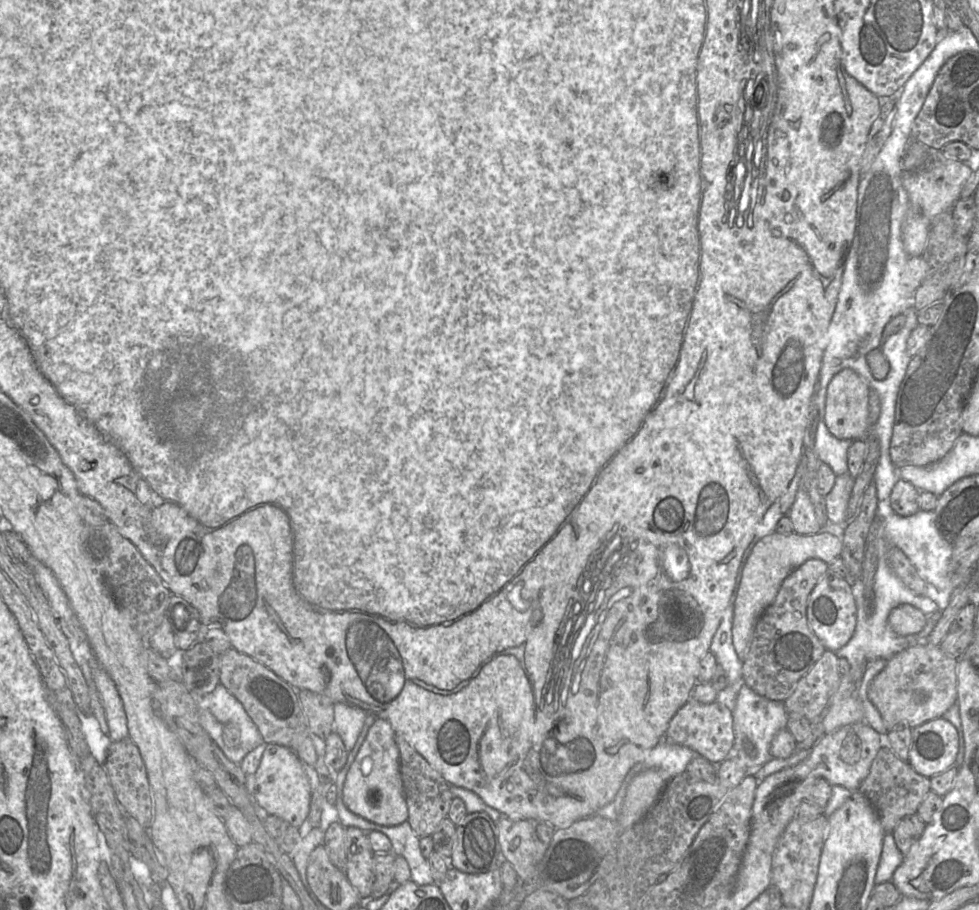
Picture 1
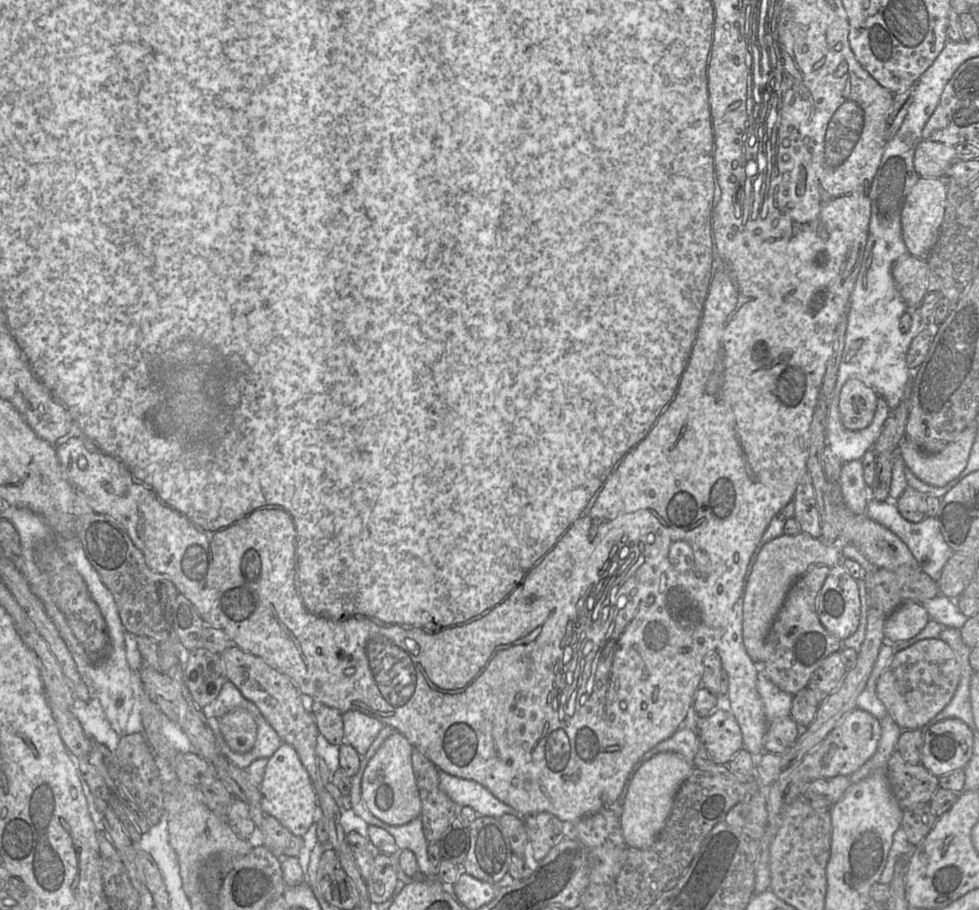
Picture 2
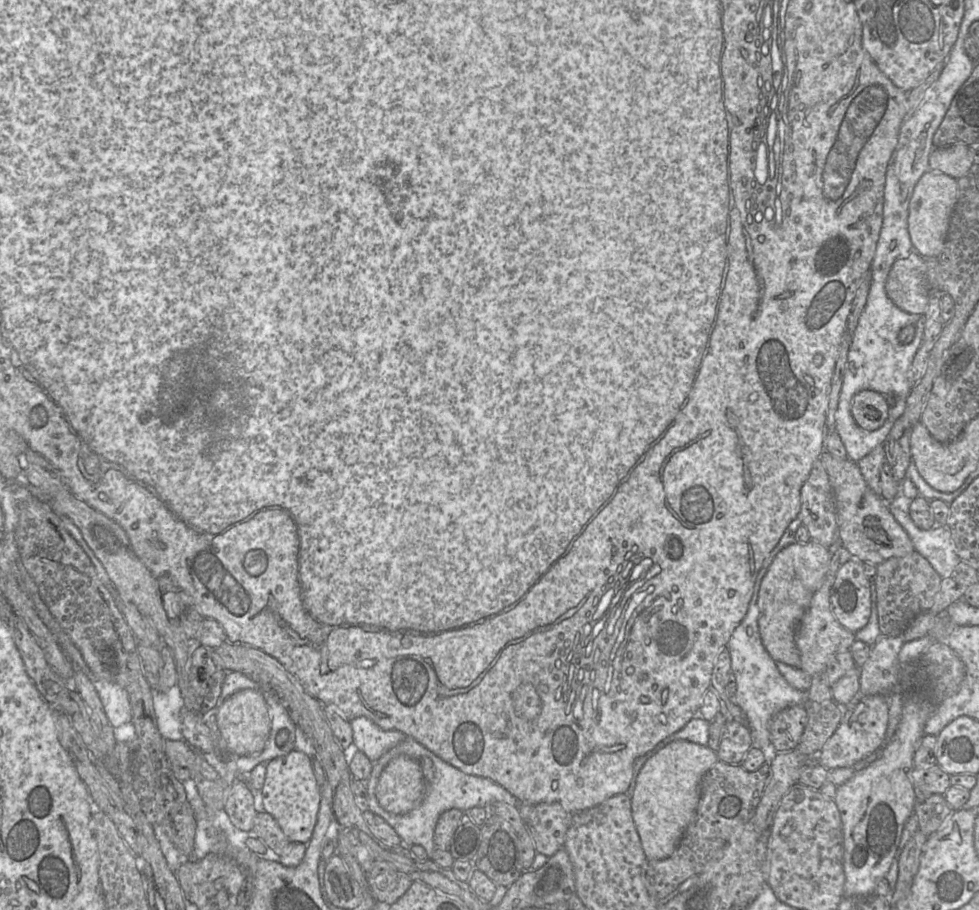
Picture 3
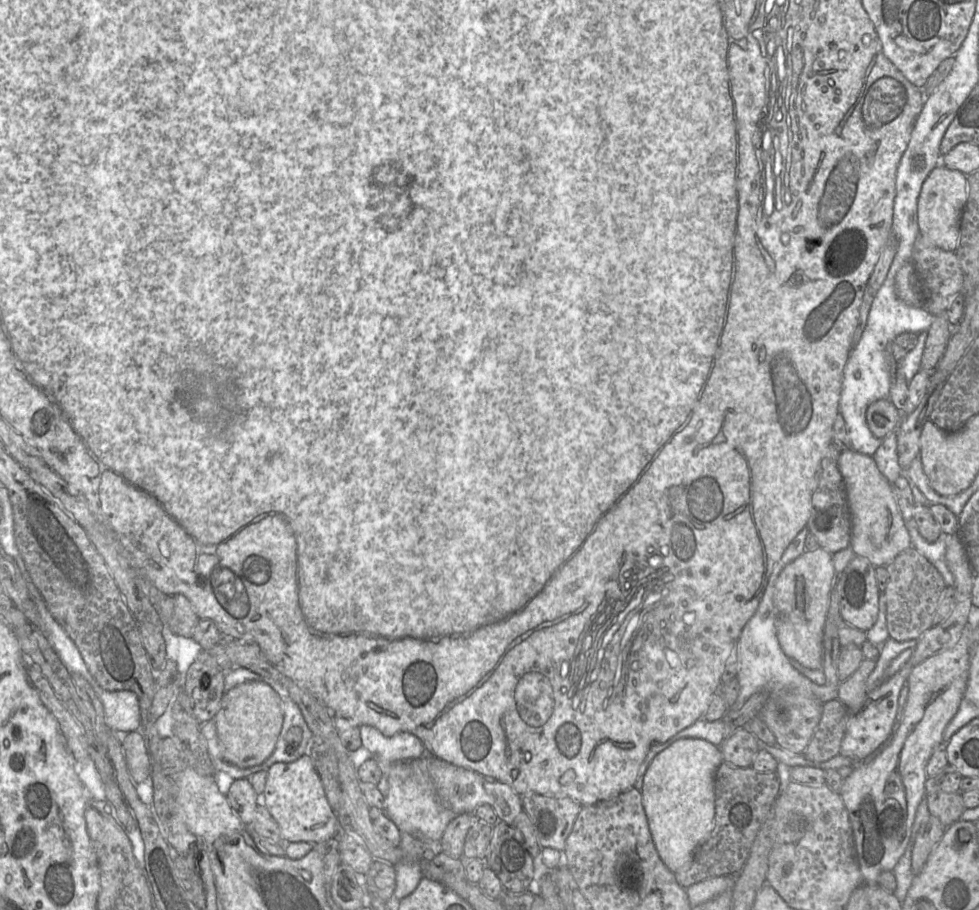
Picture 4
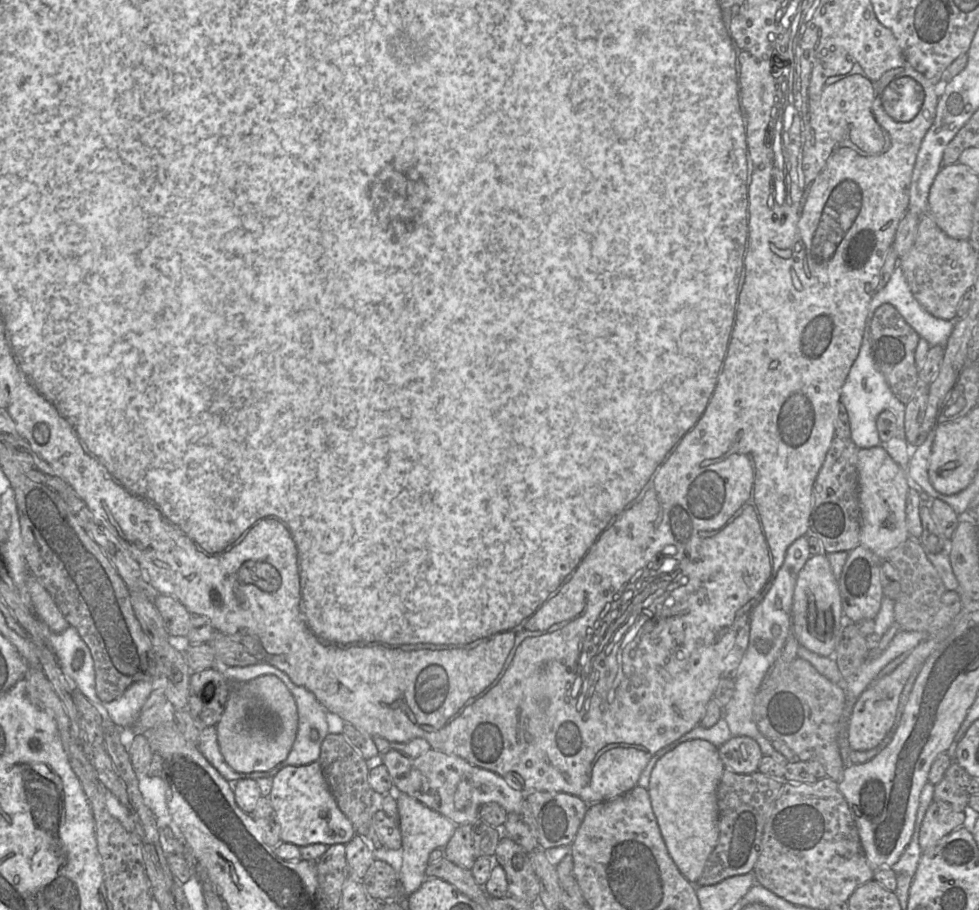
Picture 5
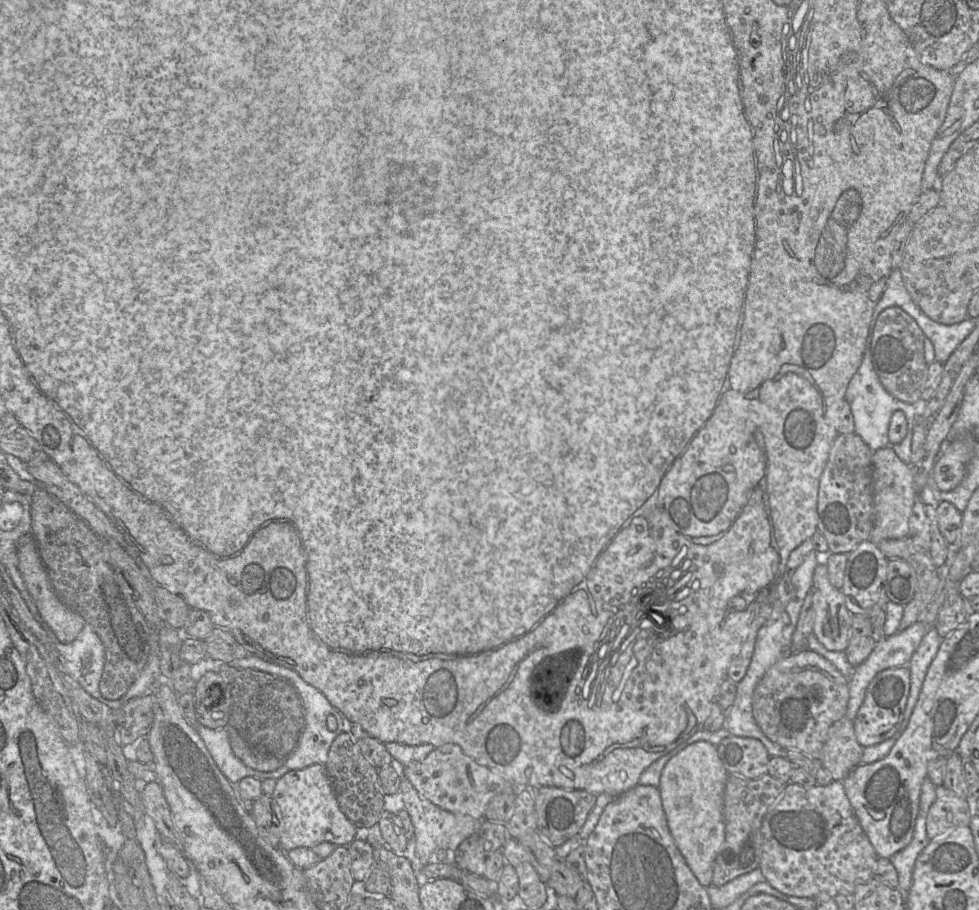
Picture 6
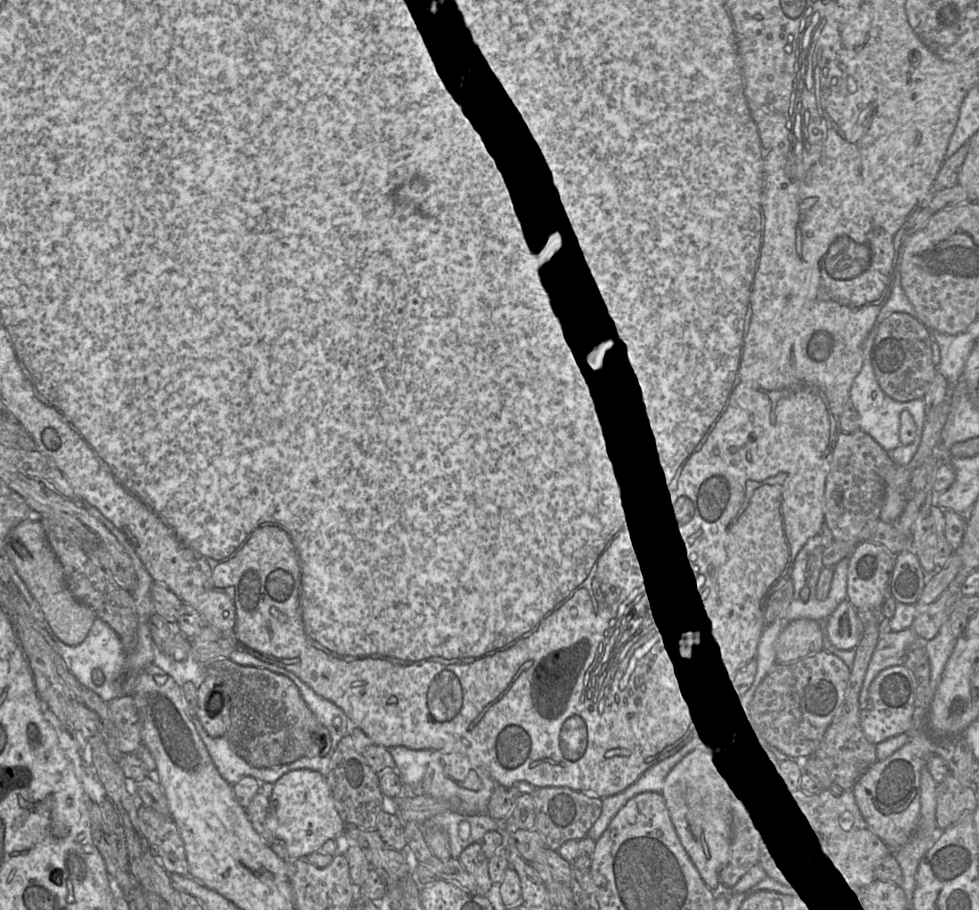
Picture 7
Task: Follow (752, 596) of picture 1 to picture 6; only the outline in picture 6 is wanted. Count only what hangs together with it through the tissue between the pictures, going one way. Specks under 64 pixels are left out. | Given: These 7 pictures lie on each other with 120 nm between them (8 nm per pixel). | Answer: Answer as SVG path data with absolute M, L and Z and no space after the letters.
M818 563L813 575L813 608L815 620L812 633L818 641L830 651L845 651L850 640L852 616L845 605L845 597L841 590L835 588L829 581L825 563Z

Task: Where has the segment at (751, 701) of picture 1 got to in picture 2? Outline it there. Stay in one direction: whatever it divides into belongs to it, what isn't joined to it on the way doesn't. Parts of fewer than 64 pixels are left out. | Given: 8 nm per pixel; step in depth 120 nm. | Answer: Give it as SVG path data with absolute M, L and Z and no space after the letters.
M764 672L758 673L757 690L763 701L767 724L790 715L794 695L774 685Z

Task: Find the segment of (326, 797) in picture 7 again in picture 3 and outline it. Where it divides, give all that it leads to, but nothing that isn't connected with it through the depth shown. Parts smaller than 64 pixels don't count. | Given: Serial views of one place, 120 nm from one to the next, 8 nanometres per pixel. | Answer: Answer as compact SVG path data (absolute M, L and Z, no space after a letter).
M296 749L268 762L259 806L270 814L291 843L307 844L317 822L320 786L312 767L312 756Z

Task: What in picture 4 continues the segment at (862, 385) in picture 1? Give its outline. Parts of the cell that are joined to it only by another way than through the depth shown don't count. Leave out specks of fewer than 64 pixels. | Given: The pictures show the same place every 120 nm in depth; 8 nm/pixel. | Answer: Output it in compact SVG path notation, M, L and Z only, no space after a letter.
M889 399L871 403L866 410L866 422L871 433L883 440L899 425L902 414Z

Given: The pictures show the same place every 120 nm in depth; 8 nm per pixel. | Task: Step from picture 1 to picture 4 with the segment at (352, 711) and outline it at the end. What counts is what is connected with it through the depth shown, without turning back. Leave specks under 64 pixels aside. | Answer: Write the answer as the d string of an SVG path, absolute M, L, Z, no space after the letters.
M369 725L359 727L362 747L372 756L387 761L408 761L422 757L426 749L421 740L407 732L392 737L384 736L379 730Z

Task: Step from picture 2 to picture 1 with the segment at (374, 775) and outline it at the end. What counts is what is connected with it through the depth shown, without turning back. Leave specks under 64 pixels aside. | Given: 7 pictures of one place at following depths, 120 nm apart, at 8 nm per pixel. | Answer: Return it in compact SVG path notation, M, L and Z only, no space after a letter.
M366 714L365 723L369 718L367 735L345 778L342 800L351 812L370 822L387 827L397 826L407 821L408 808L395 731L389 722L373 714Z

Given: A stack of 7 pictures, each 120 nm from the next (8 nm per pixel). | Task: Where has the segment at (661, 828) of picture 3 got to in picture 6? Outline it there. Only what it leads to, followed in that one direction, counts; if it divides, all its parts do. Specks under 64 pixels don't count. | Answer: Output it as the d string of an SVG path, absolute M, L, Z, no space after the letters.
M697 741L673 756L664 766L658 786L671 834L699 883L711 886L713 864L725 839L724 789L729 773L717 747Z

